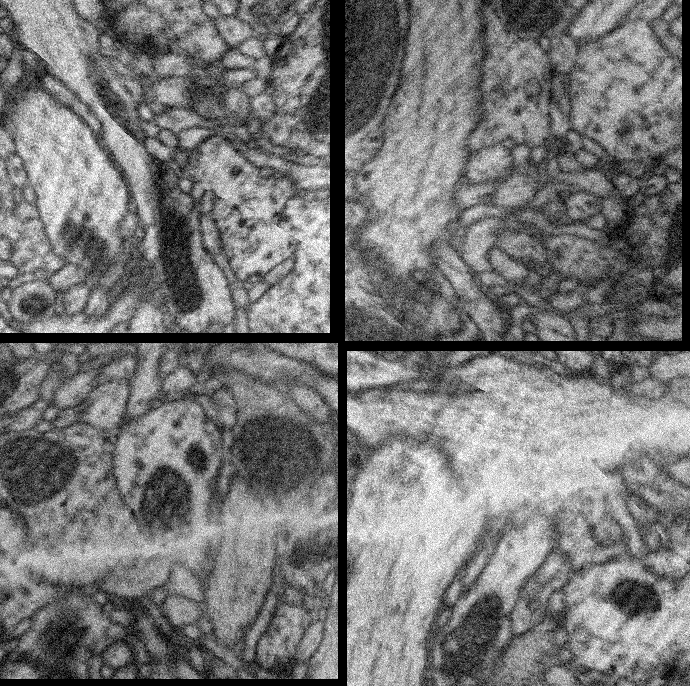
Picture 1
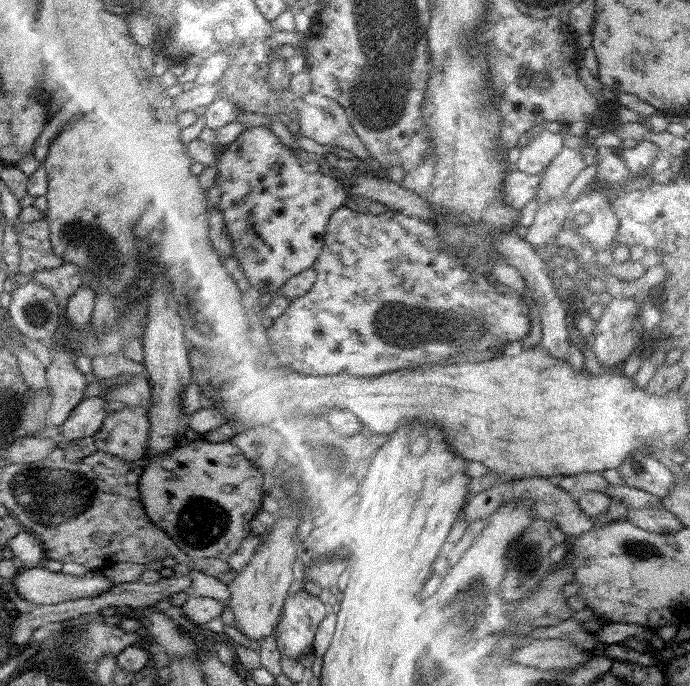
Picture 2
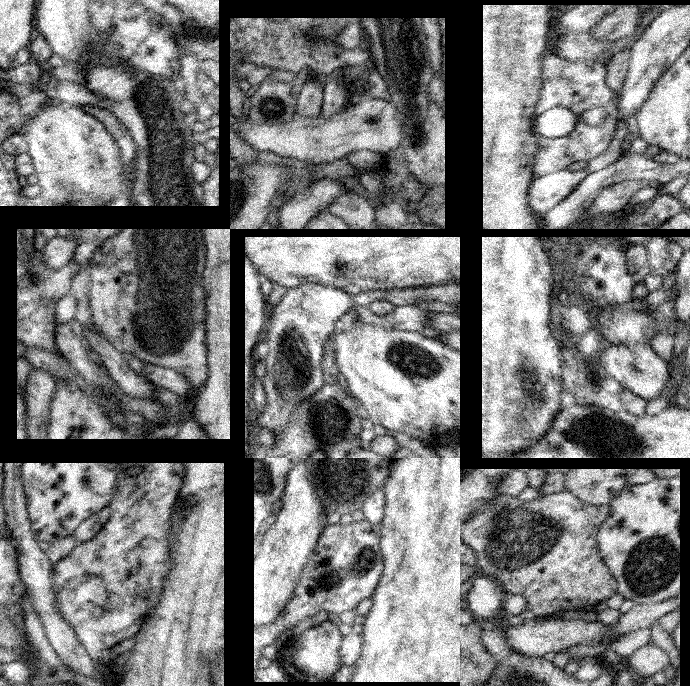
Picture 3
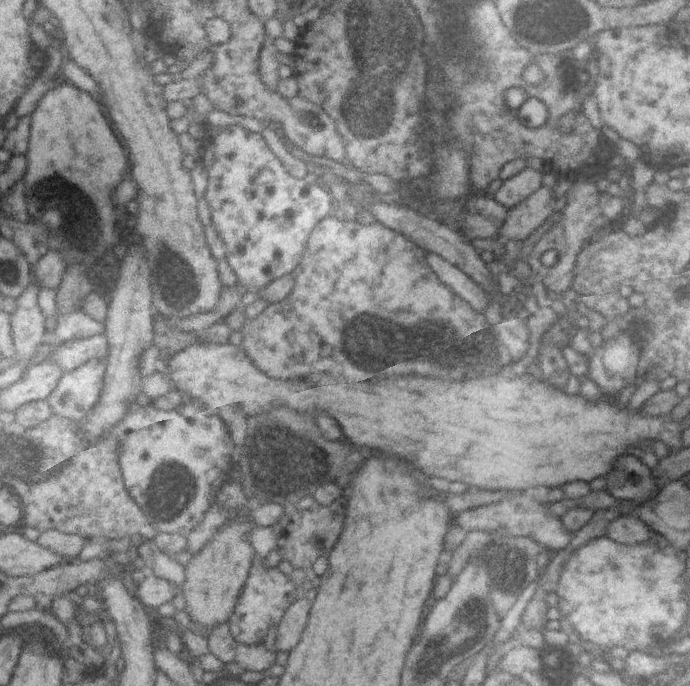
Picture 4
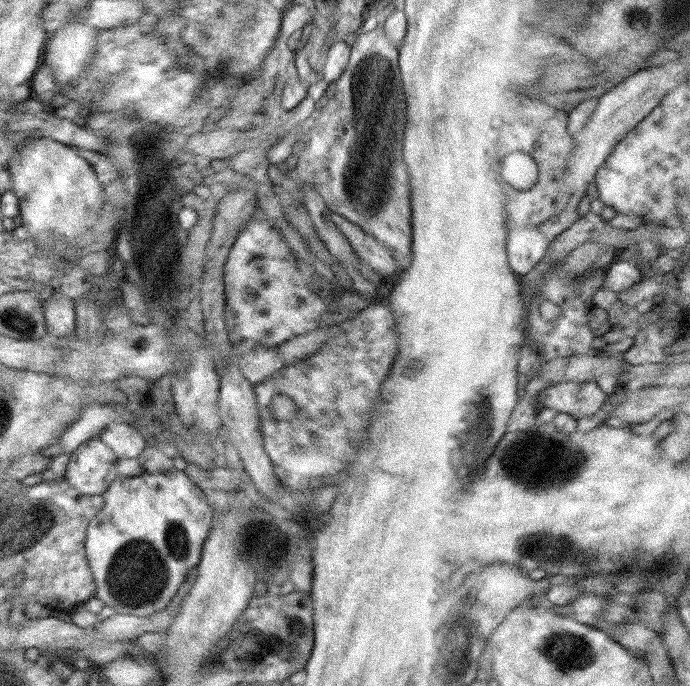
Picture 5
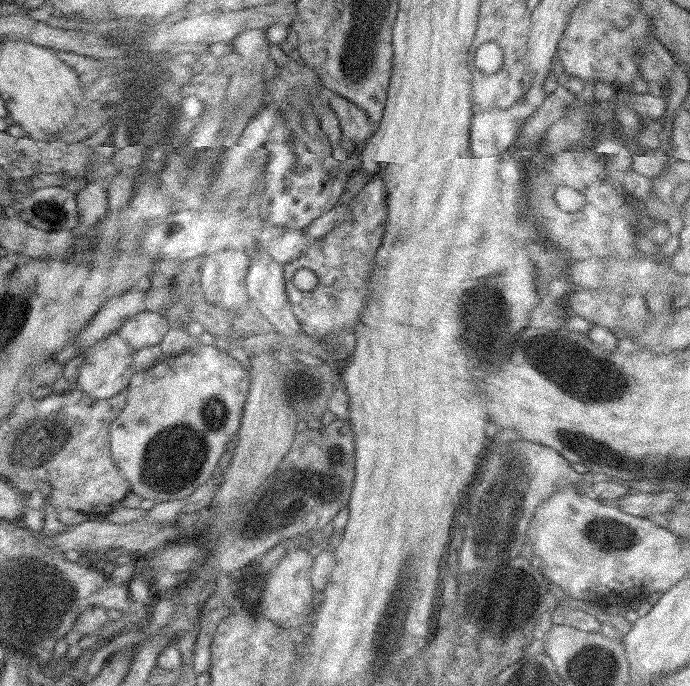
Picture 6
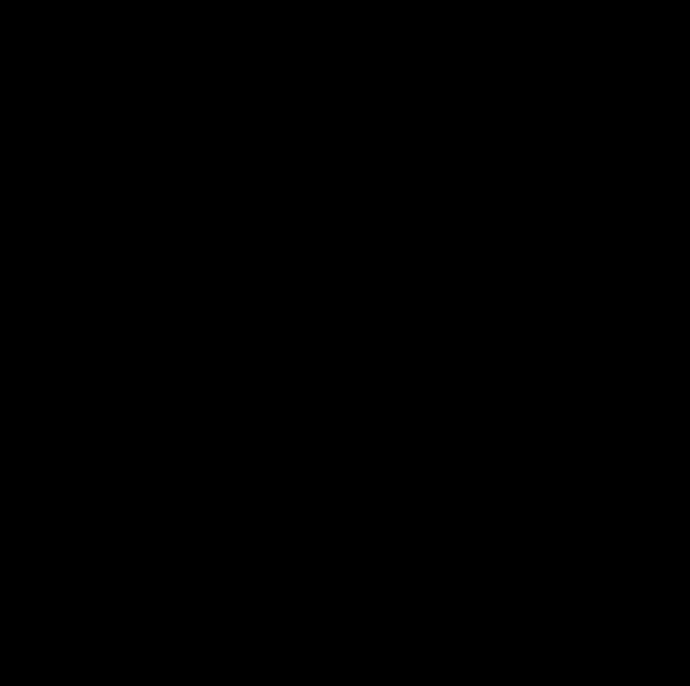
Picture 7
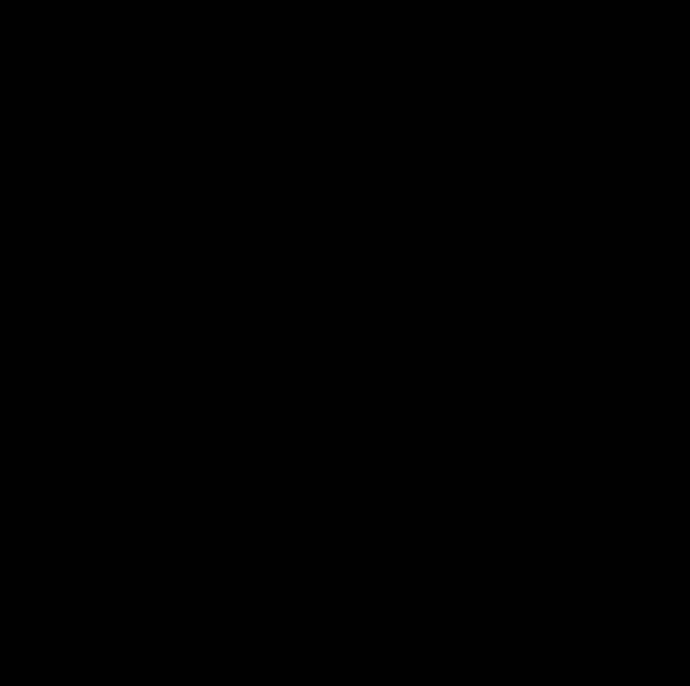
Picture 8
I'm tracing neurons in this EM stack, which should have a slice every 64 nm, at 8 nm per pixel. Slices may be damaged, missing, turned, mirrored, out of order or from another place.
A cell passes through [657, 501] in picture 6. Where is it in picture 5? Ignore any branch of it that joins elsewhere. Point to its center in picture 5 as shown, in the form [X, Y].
[592, 610]

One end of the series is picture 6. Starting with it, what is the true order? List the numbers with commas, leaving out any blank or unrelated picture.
6, 5, 3, 1, 2, 4

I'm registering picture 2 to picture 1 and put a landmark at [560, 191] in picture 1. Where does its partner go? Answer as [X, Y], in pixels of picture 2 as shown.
[614, 150]

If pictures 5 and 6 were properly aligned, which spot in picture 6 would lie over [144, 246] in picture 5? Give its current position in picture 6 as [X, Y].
[145, 138]

